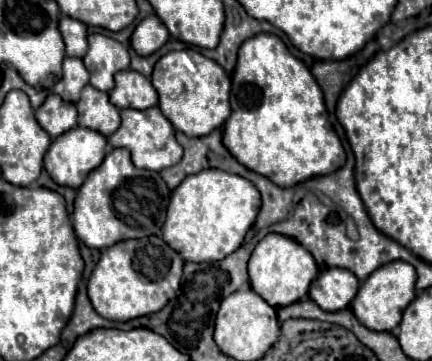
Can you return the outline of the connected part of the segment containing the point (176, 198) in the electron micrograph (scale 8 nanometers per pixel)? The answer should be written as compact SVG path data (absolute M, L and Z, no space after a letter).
M204 169L188 175L172 193L166 223L162 227L164 241L182 255L184 261L204 263L220 261L234 253L260 211L260 191L248 179L222 169Z

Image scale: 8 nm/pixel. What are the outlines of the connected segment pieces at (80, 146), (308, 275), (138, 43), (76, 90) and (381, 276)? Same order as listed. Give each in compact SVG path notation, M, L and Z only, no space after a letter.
M74 127L52 141L50 149L44 155L44 169L48 171L54 183L78 189L86 181L86 177L102 165L104 157L106 157L106 137L92 129Z
M270 233L252 251L252 257L250 257L250 263L248 263L248 273L250 273L252 289L268 305L284 307L284 305L292 305L292 301L298 301L304 295L308 295L310 283L318 275L318 265L314 261L314 257L300 243L296 243L290 237Z
M148 15L144 21L140 21L132 33L132 39L130 39L132 49L142 57L152 55L166 41L168 41L168 29L156 15Z
M66 57L62 63L62 79L52 87L52 91L58 93L64 101L76 103L80 99L80 91L86 83L88 83L88 71L86 71L82 59Z
M392 261L392 263L376 269L376 273L372 273L360 285L350 309L352 309L352 313L356 313L358 321L364 327L376 329L376 331L392 331L394 327L398 327L404 309L416 297L414 285L416 285L416 271L414 271L414 267L404 263L404 261Z

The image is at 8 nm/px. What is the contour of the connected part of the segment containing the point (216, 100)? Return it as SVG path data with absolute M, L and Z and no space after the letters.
M194 49L170 51L154 67L152 85L160 97L160 111L176 131L188 137L204 137L214 129L220 129L230 117L230 77L216 65L216 61L204 57Z

